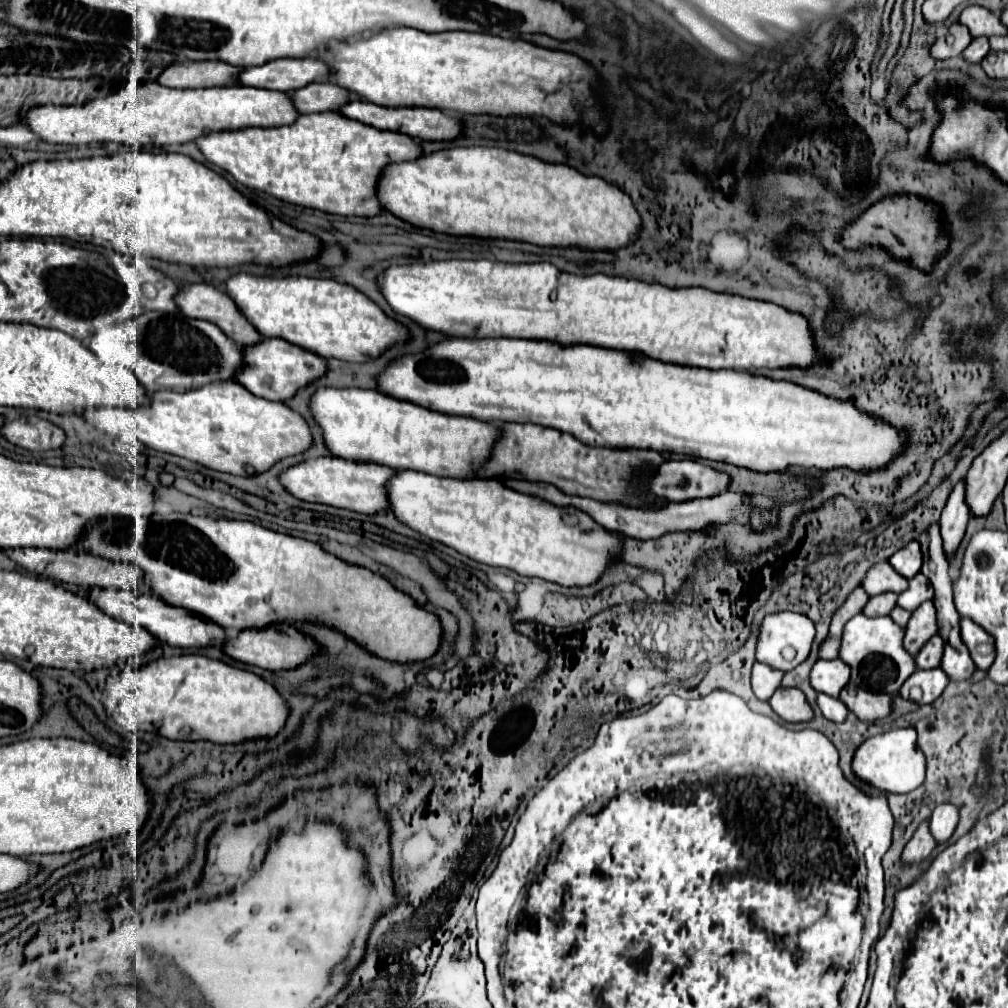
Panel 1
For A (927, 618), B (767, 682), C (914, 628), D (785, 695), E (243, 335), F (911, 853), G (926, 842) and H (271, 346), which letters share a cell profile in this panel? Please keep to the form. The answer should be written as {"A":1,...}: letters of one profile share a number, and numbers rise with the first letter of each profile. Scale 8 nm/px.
{"A":1,"B":2,"C":1,"D":3,"E":4,"F":5,"G":5,"H":6}

